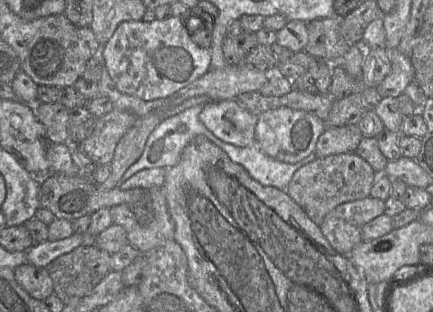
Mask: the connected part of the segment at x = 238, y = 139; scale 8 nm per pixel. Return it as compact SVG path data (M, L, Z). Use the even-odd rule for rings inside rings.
M236 99L209 101L199 115L200 121L215 137L237 147L256 141L257 117Z

